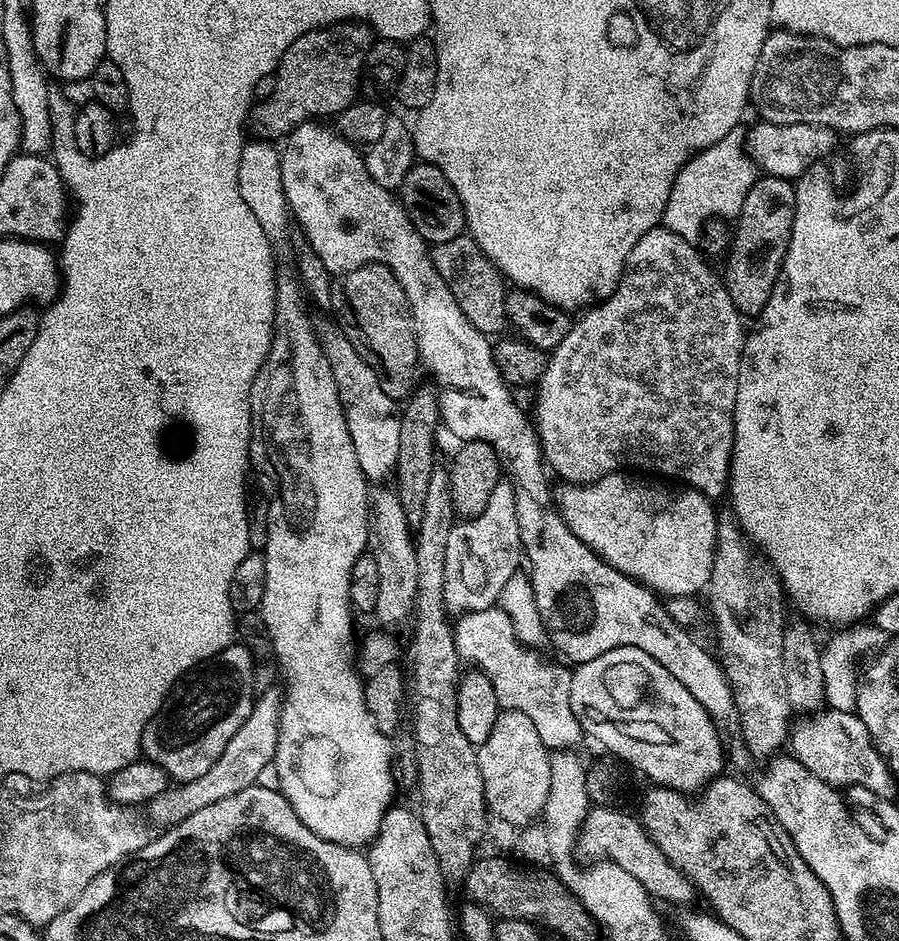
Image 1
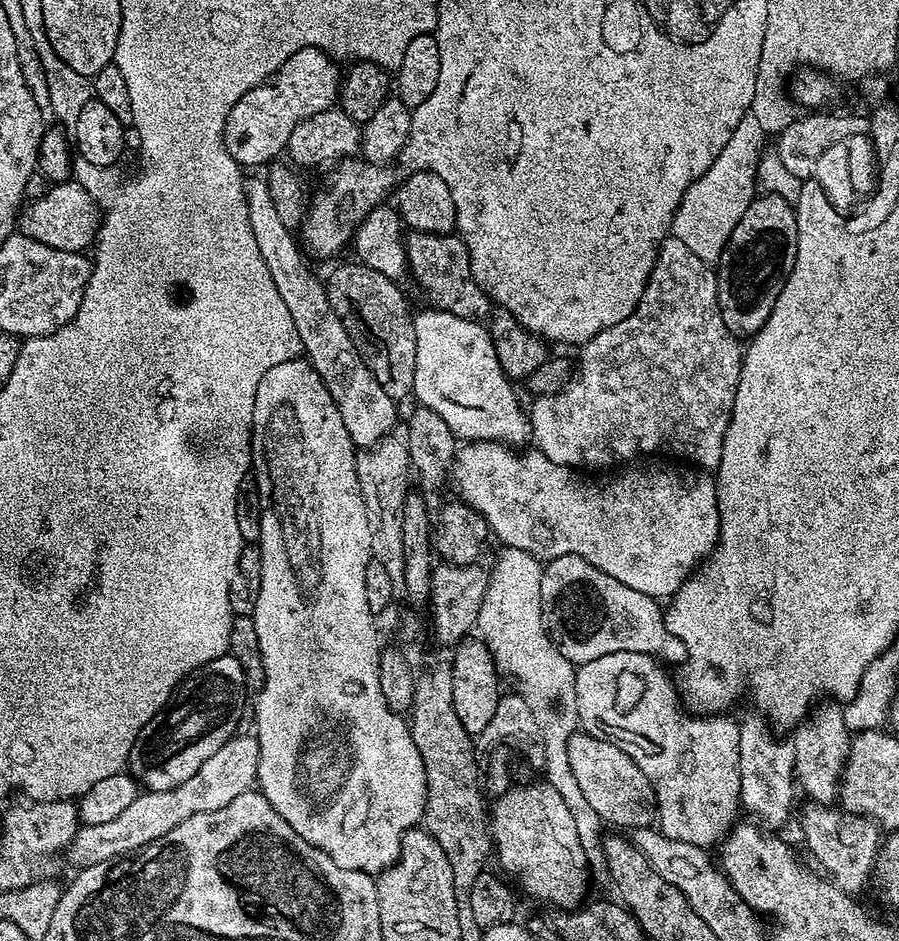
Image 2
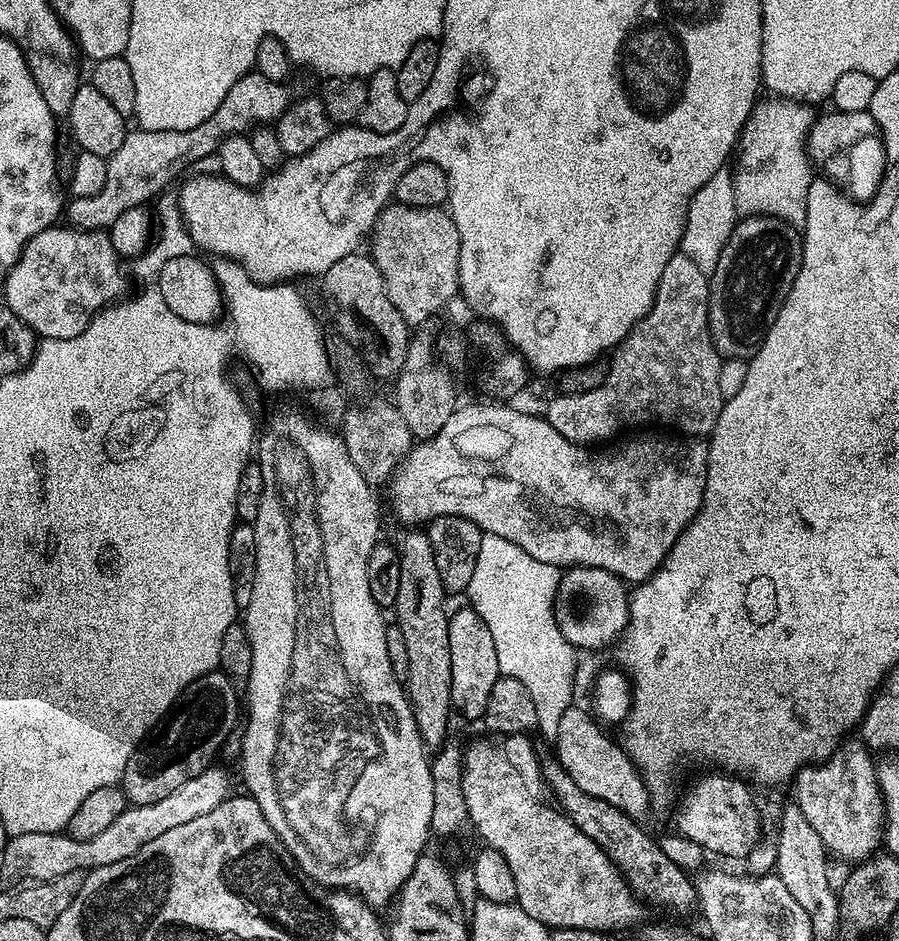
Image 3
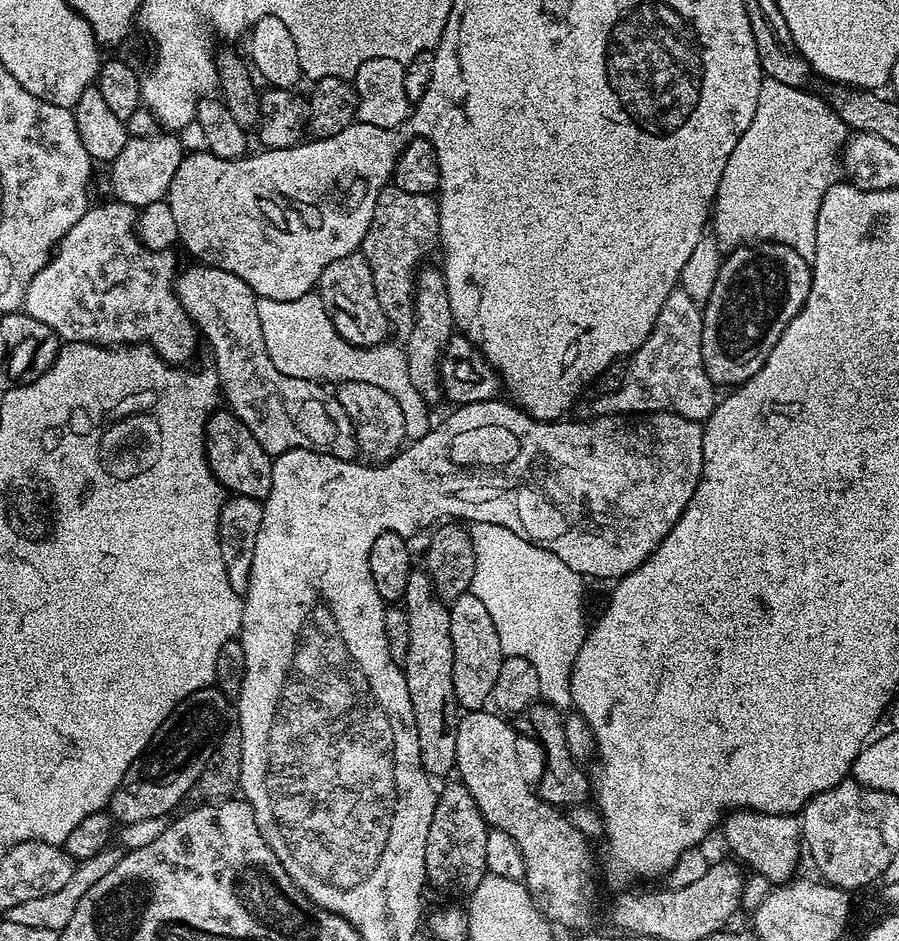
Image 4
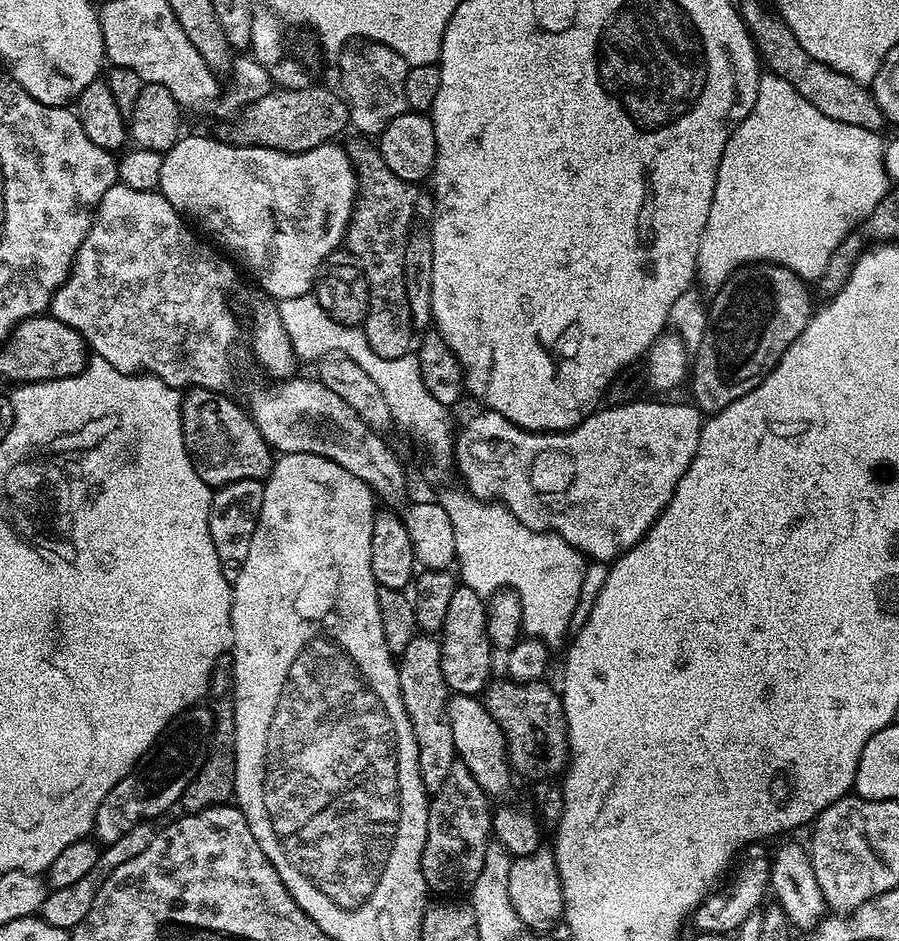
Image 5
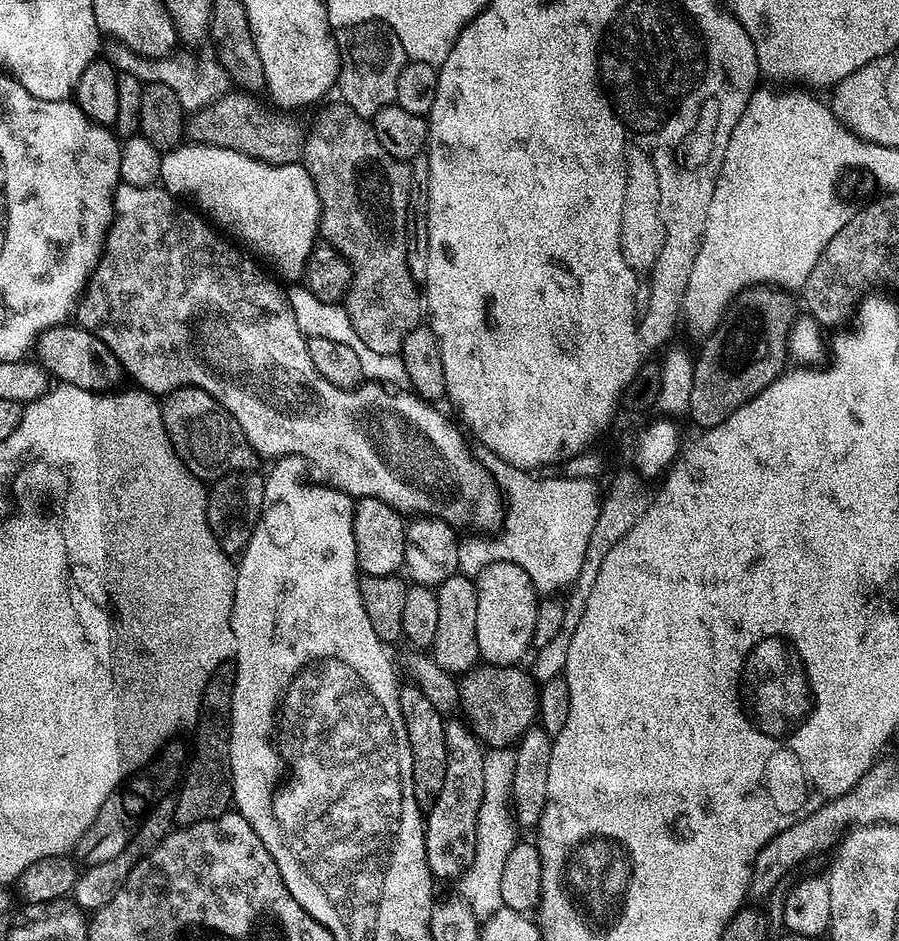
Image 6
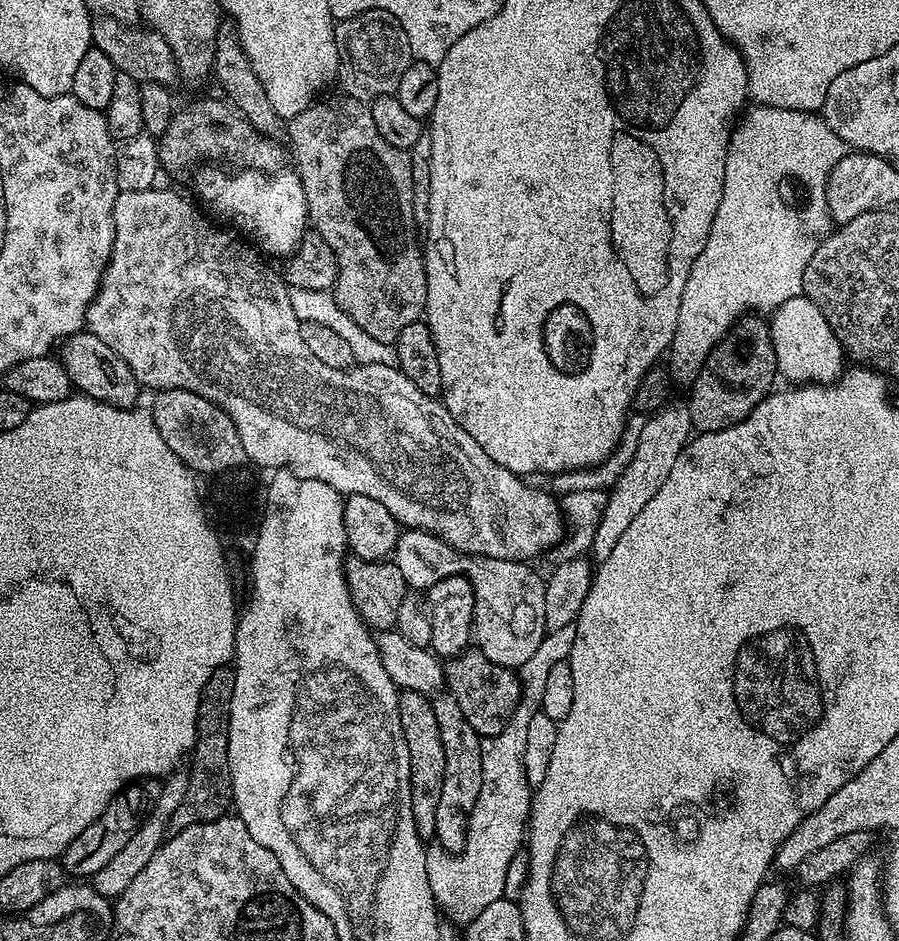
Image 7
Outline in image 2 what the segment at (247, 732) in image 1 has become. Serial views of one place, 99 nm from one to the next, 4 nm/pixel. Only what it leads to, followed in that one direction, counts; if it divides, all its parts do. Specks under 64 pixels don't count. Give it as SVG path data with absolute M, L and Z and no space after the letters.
M237 734L228 740L216 753L199 768L198 774L194 778L189 778L187 782L182 782L182 786L174 786L174 790L162 790L161 792L141 791L138 798L134 798L130 810L125 810L119 818L114 818L114 822L105 822L103 826L83 825L76 837L72 839L72 845L66 849L66 857L72 864L76 864L77 869L89 868L98 862L107 860L119 860L126 856L131 856L145 848L148 844L154 843L158 838L170 834L174 826L186 822L186 818L194 818L194 814L206 814L206 810L222 810L222 806L234 802L238 794L246 794L257 787L256 775L258 774L258 742L255 735Z

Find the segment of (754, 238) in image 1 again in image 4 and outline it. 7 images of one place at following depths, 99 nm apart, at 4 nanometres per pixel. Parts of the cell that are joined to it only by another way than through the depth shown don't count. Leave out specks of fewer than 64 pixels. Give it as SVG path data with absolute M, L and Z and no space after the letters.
M745 244L723 257L714 290L702 305L702 362L713 385L745 384L762 370L770 350L802 310L811 285L810 261L785 244Z

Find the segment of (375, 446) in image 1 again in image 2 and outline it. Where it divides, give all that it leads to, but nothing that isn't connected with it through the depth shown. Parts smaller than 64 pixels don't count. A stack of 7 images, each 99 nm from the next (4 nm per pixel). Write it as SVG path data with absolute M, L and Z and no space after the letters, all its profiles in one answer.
M245 175L244 193L248 203L248 221L254 230L254 242L258 242L262 262L266 262L266 270L270 270L270 278L274 278L274 286L278 286L278 294L282 294L282 302L286 302L286 310L290 310L290 318L294 318L294 328L298 330L303 355L308 363L314 366L314 370L318 370L326 390L330 390L330 398L334 398L338 406L338 414L342 414L342 422L346 422L346 430L353 444L357 446L375 444L381 436L393 429L391 426L396 420L397 401L390 394L386 394L386 390L382 390L378 378L374 378L374 374L360 357L356 343L350 338L346 326L342 326L342 318L338 318L338 314L334 314L334 306L330 306L325 281L321 277L319 280L315 270L308 265L309 257L302 251L297 237L295 240L292 237L295 235L290 229L282 226L282 221L278 219L278 210L274 210L274 202L270 199L270 186L267 179L263 175Z

